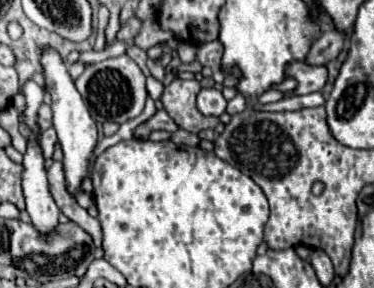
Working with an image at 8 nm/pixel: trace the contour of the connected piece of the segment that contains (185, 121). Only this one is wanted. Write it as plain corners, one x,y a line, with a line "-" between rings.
181,81
181,93
163,93
161,103
169,117
185,131
189,133
199,133
201,129
213,129
219,119
217,117
205,117
199,113
195,105
195,97
199,93
201,85
199,81

